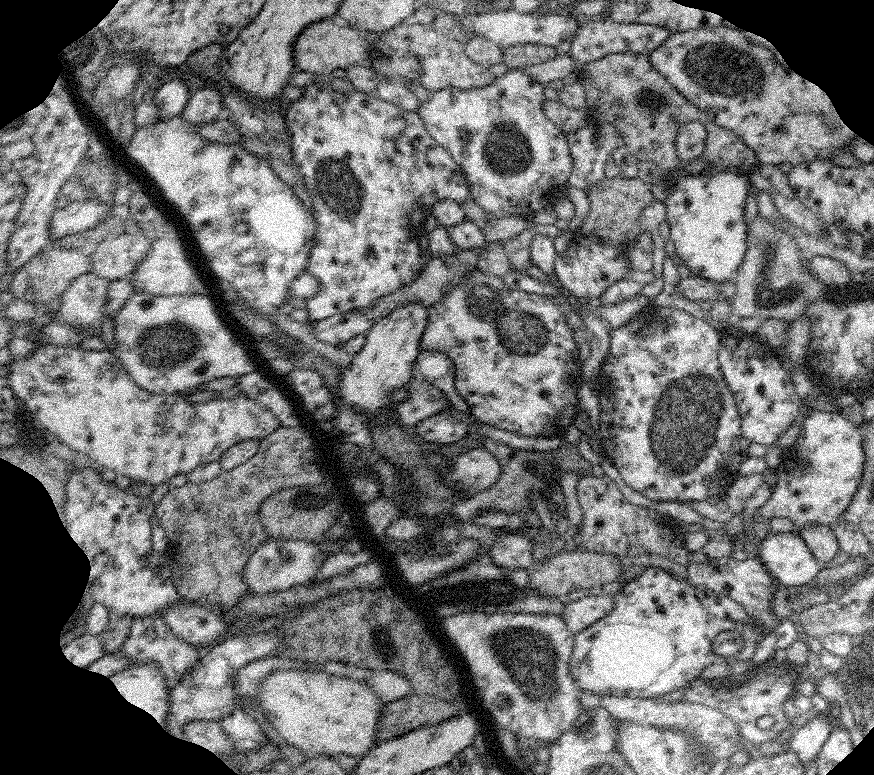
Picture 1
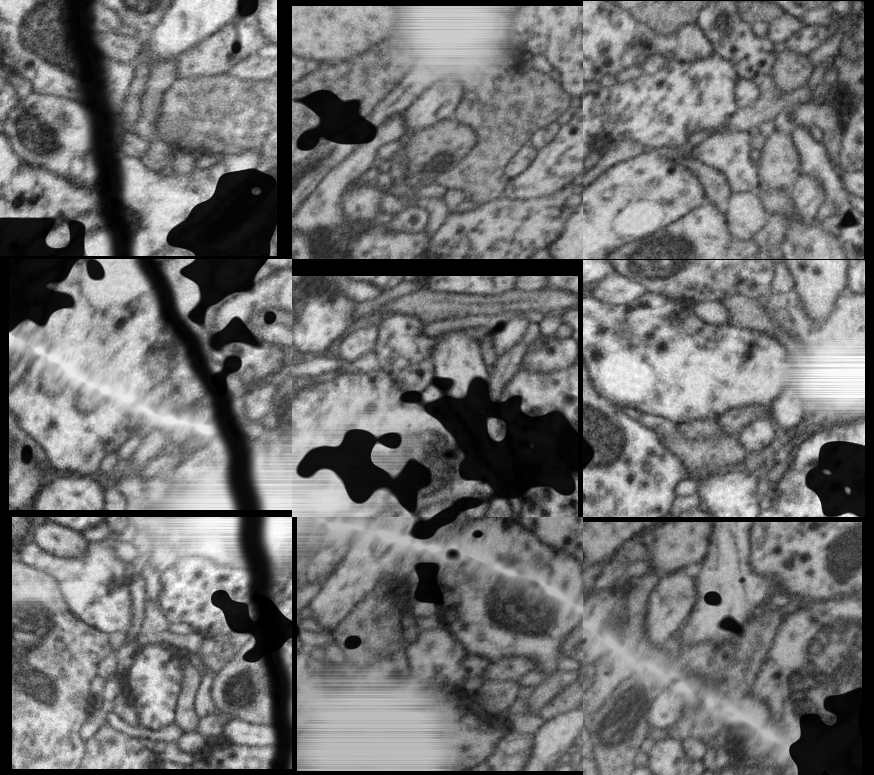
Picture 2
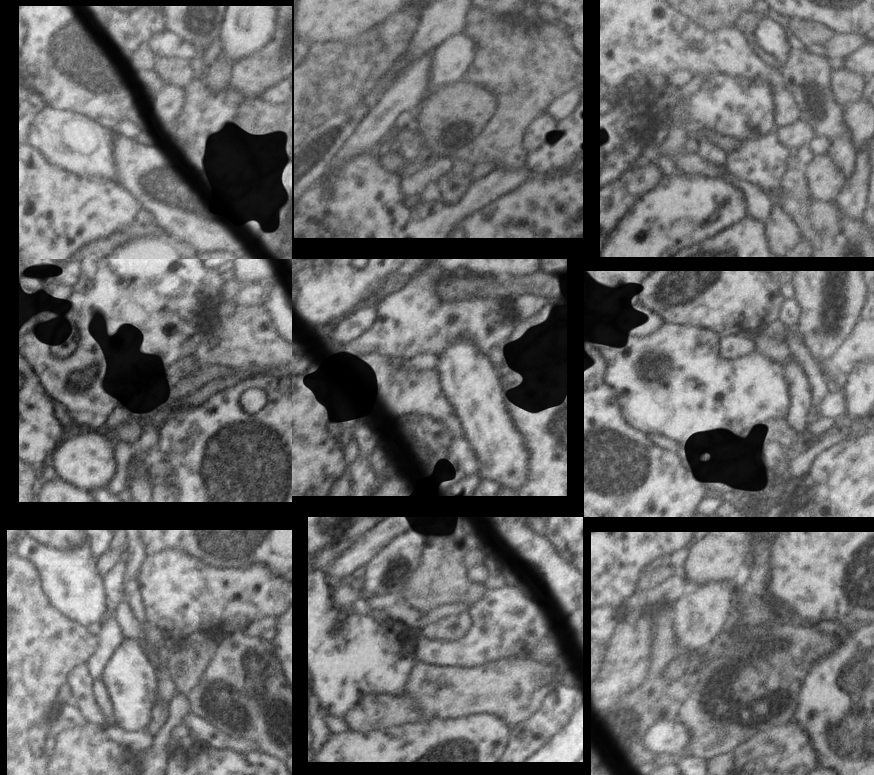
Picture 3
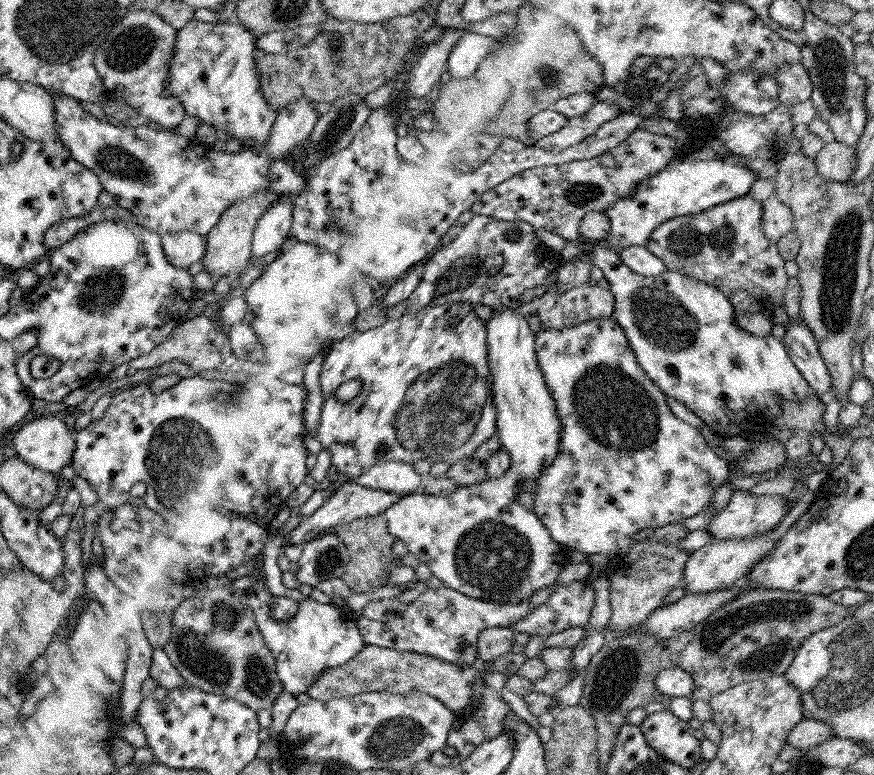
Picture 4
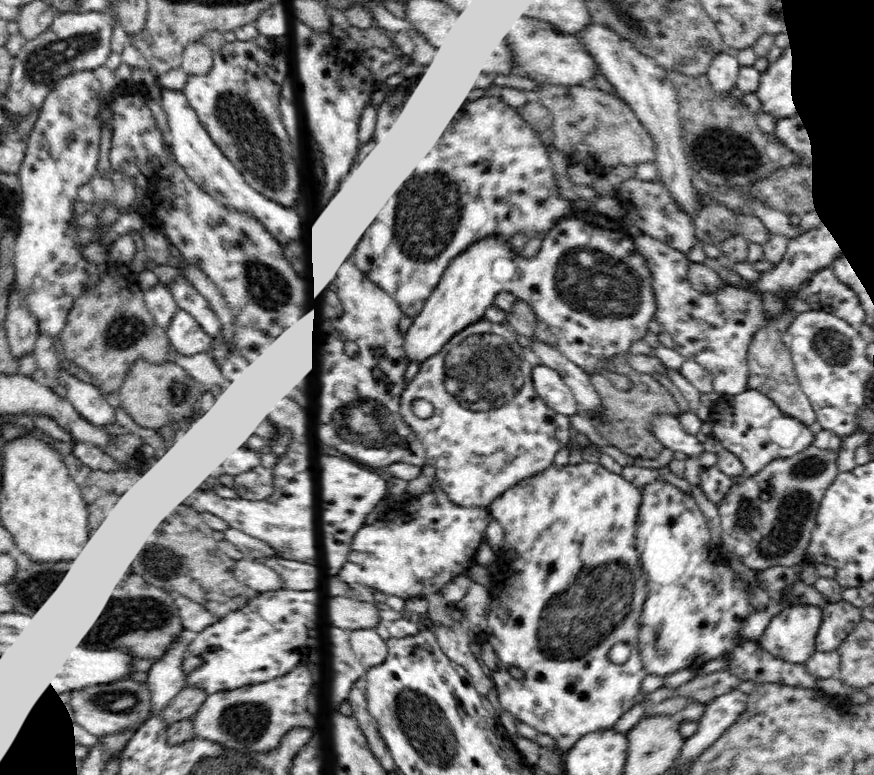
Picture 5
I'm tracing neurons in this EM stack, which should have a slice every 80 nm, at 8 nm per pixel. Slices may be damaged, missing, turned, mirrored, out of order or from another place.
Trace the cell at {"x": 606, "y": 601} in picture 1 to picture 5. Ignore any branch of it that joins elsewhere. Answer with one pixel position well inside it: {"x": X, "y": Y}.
{"x": 370, "y": 648}

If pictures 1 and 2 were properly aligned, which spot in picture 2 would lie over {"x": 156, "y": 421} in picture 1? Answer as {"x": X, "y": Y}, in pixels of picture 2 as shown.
{"x": 605, "y": 132}

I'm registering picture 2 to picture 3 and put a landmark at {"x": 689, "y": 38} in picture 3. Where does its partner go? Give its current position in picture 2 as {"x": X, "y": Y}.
{"x": 648, "y": 42}

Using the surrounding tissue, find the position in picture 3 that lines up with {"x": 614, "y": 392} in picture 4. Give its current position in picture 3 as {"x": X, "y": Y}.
{"x": 606, "y": 446}

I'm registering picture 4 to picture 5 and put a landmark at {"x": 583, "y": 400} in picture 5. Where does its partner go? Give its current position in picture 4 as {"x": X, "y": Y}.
{"x": 368, "y": 495}

